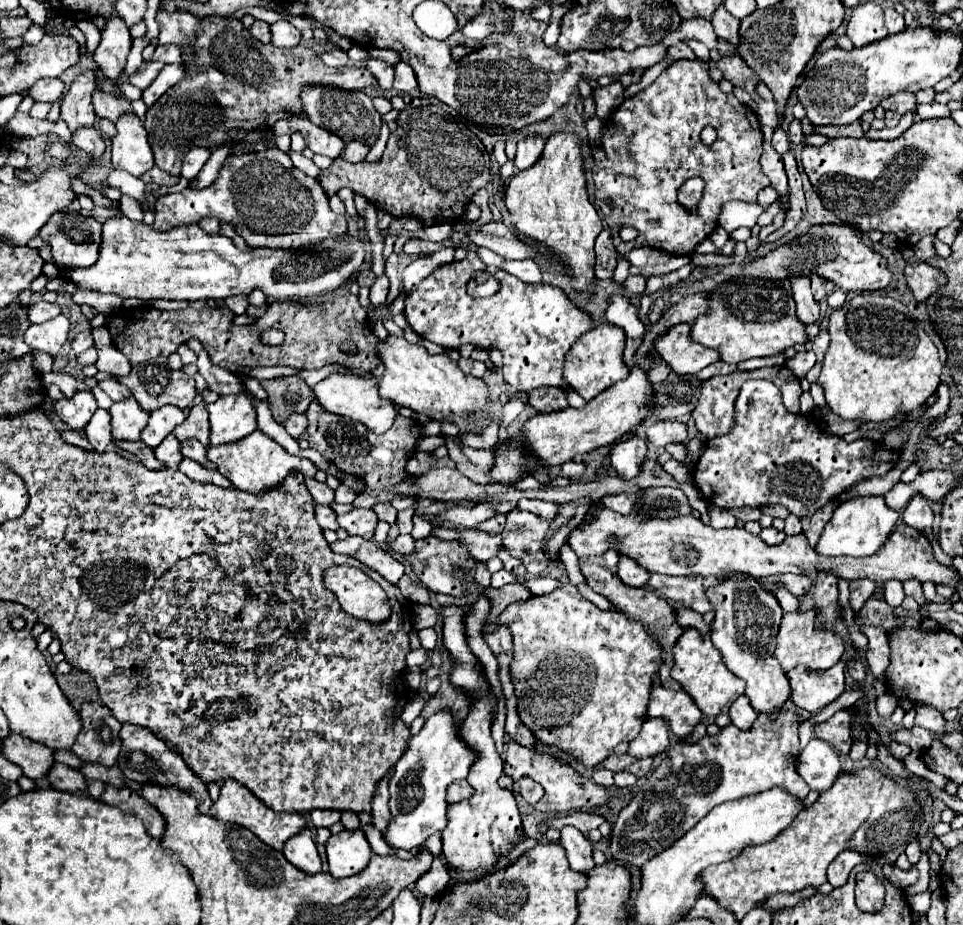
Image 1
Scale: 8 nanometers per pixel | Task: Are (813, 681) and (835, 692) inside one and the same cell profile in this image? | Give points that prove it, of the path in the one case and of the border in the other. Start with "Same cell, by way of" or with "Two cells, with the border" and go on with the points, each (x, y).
Same cell, by way of (823, 689)

